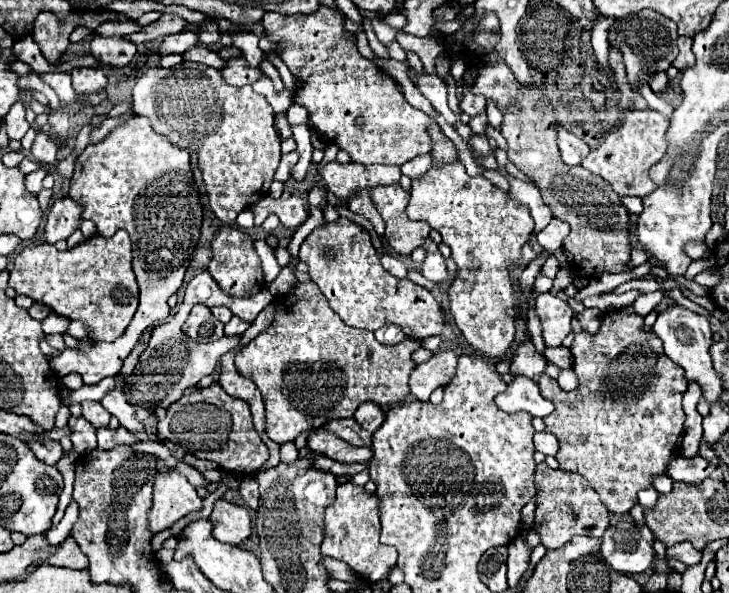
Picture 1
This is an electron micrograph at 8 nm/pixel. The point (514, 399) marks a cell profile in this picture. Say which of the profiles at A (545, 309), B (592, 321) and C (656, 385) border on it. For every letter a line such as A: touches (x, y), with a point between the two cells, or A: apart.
A: apart
B: apart
C: touches (545, 399)

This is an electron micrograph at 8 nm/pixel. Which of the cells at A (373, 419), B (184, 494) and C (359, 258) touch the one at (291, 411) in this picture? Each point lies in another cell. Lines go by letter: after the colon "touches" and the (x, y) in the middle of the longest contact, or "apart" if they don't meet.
A: touches (368, 401)
B: apart
C: touches (335, 311)

